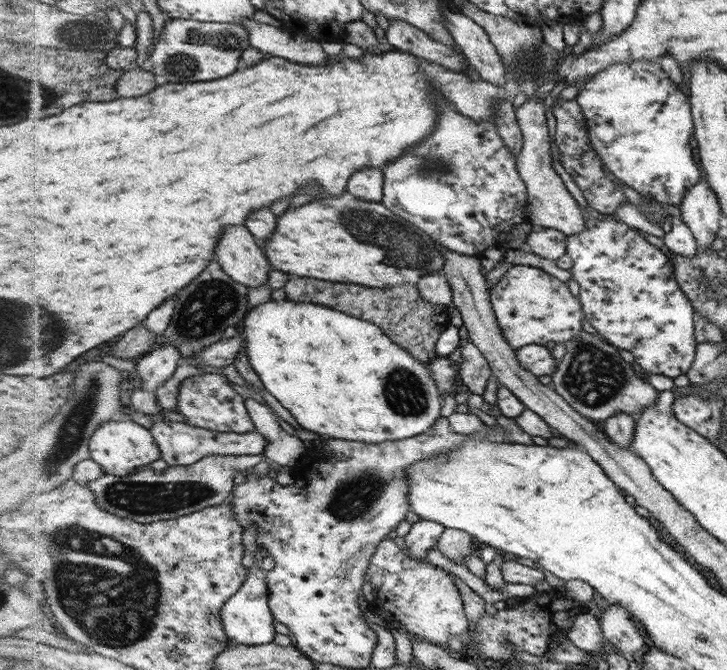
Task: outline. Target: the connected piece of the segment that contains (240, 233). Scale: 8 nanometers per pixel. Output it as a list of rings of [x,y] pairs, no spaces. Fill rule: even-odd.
[[[234,226],[226,232],[218,248],[218,261],[234,280],[254,288],[268,286],[273,264],[262,243],[246,226]]]

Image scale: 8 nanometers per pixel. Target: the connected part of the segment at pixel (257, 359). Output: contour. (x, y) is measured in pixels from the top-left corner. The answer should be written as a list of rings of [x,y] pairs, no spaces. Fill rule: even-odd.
[[[271,300],[249,313],[241,331],[247,334],[247,352],[267,390],[306,430],[324,437],[379,444],[425,433],[440,416],[439,386],[430,362],[417,359],[365,319],[324,305]]]

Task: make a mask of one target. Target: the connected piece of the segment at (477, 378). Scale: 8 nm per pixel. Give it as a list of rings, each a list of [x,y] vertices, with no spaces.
[[[464,342],[461,346],[462,361],[459,372],[463,385],[474,394],[483,396],[485,393],[492,367],[484,352],[474,343]]]

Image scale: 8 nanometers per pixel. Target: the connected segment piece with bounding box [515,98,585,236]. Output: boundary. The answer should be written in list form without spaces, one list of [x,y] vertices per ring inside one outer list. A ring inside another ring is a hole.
[[[529,98],[529,101],[521,102],[520,106],[516,107],[515,114],[523,134],[523,147],[516,158],[517,170],[528,187],[528,208],[525,210],[528,222],[536,229],[553,228],[568,236],[580,234],[585,229],[584,216],[574,196],[566,189],[562,178],[554,171],[544,104],[538,104],[538,98]]]

